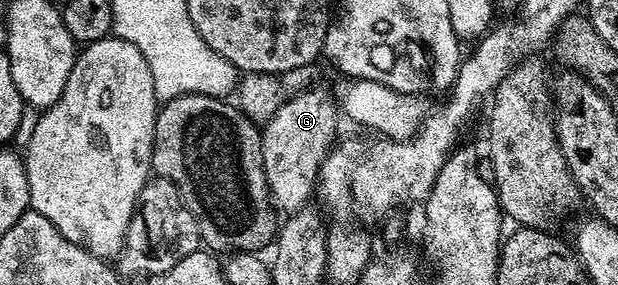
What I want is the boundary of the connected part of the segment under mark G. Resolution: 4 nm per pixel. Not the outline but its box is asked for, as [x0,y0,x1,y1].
[261,90,339,212]

